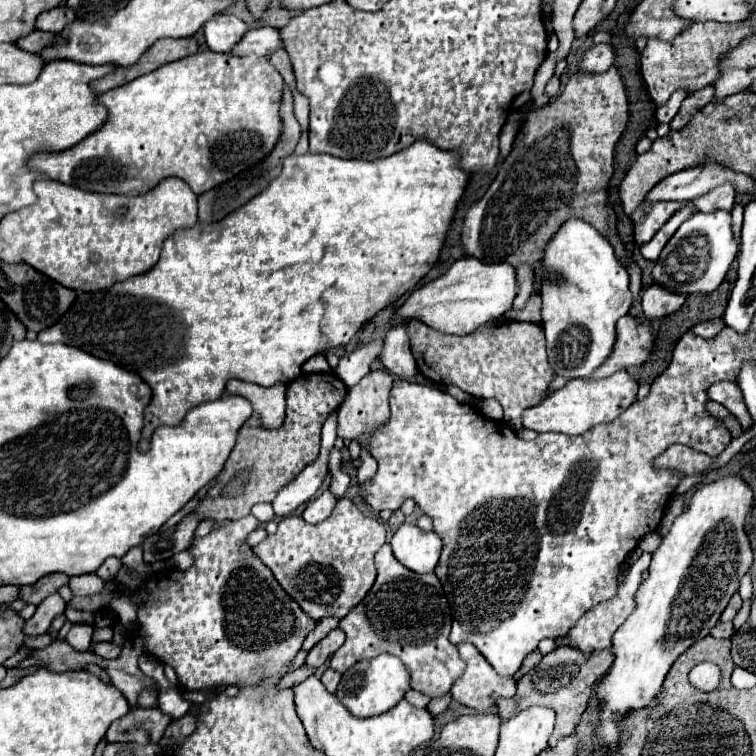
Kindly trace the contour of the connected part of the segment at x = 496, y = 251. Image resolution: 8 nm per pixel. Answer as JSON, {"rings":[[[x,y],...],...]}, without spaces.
{"rings":[[[611,68],[601,74],[573,74],[565,90],[555,100],[527,112],[525,122],[515,138],[513,150],[503,160],[497,178],[489,186],[487,194],[465,216],[461,240],[467,254],[491,264],[507,262],[517,268],[519,264],[527,262],[535,266],[543,258],[545,246],[555,236],[555,230],[559,230],[561,224],[569,218],[583,218],[611,242],[615,256],[621,264],[637,266],[625,254],[625,246],[619,234],[611,230],[607,212],[607,184],[613,176],[613,152],[629,121],[628,106],[623,80],[617,68]]]}

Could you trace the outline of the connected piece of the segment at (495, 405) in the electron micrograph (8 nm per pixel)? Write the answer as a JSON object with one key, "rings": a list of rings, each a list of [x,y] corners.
{"rings":[[[483,400],[481,402],[481,412],[483,412],[483,416],[487,416],[491,420],[501,420],[503,418],[503,408],[497,400]]]}

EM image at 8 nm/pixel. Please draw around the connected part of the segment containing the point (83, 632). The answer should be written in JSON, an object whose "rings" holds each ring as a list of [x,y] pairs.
{"rings":[[[73,624],[73,628],[67,634],[67,642],[75,650],[85,652],[91,646],[91,634],[93,634],[93,628],[91,626],[87,626],[87,624]]]}

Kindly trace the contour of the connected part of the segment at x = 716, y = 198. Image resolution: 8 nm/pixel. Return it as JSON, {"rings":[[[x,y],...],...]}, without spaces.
{"rings":[[[729,182],[721,184],[721,186],[715,186],[709,192],[701,194],[699,198],[693,200],[695,208],[701,210],[701,212],[711,212],[711,210],[717,210],[717,208],[731,210],[733,202],[735,202],[735,188]]]}

